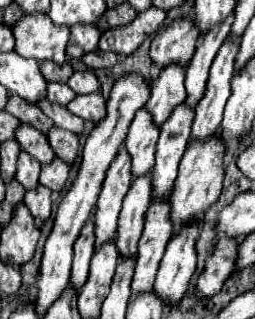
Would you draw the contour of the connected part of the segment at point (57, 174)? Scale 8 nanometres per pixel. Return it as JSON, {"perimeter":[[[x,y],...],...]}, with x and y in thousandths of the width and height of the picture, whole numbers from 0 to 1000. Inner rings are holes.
{"perimeter":[[[212,495],[204,514],[173,514],[165,533],[157,533],[157,577],[212,596],[212,602],[235,602],[259,577],[259,558],[267,558],[267,539],[275,539],[275,520],[235,502],[235,495]]]}

